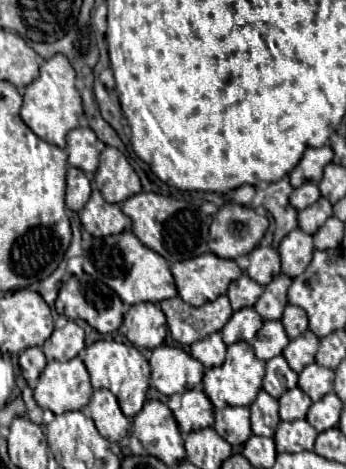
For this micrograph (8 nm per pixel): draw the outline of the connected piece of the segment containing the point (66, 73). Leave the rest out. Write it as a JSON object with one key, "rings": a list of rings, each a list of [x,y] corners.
{"rings":[[[55,55],[51,59],[47,59],[41,67],[41,75],[39,79],[35,79],[23,95],[23,109],[21,109],[21,119],[25,121],[25,125],[43,141],[57,145],[57,147],[65,147],[65,137],[69,131],[79,127],[79,115],[83,113],[83,105],[81,105],[81,95],[75,87],[75,71],[71,67],[71,63],[67,61],[67,57],[63,55]]]}

